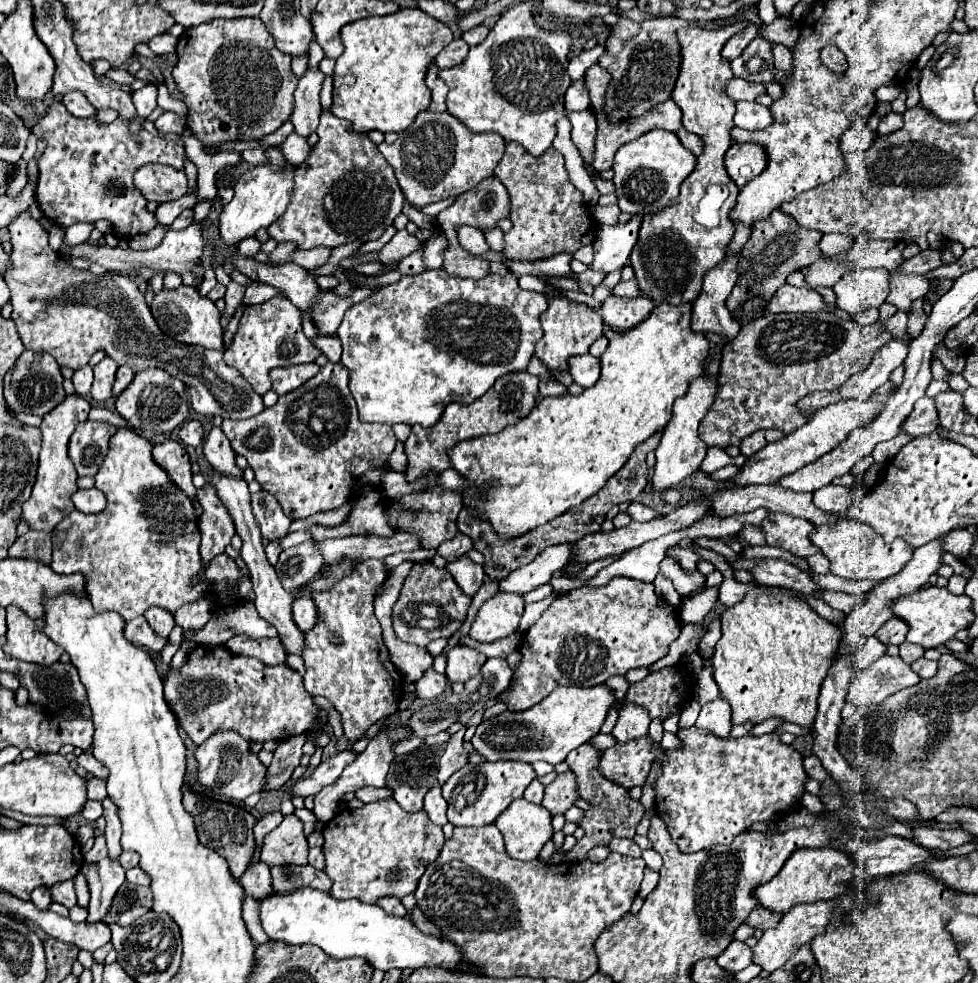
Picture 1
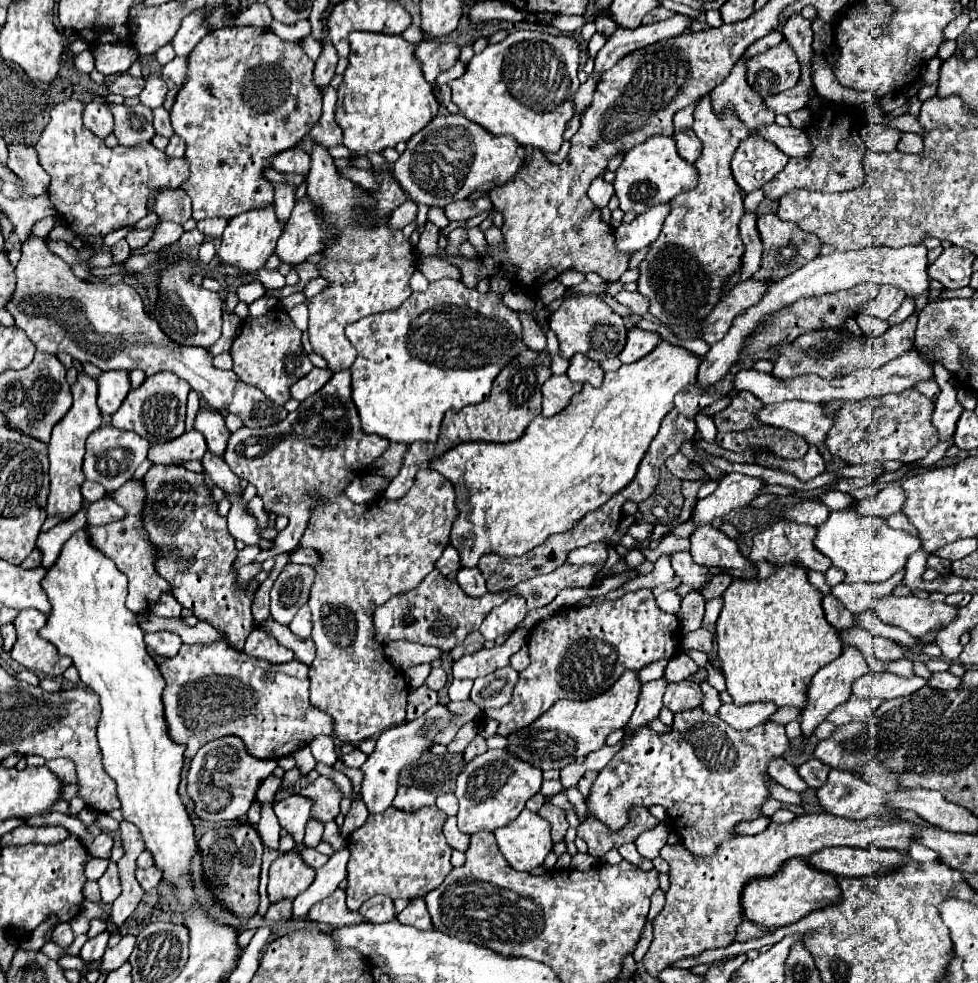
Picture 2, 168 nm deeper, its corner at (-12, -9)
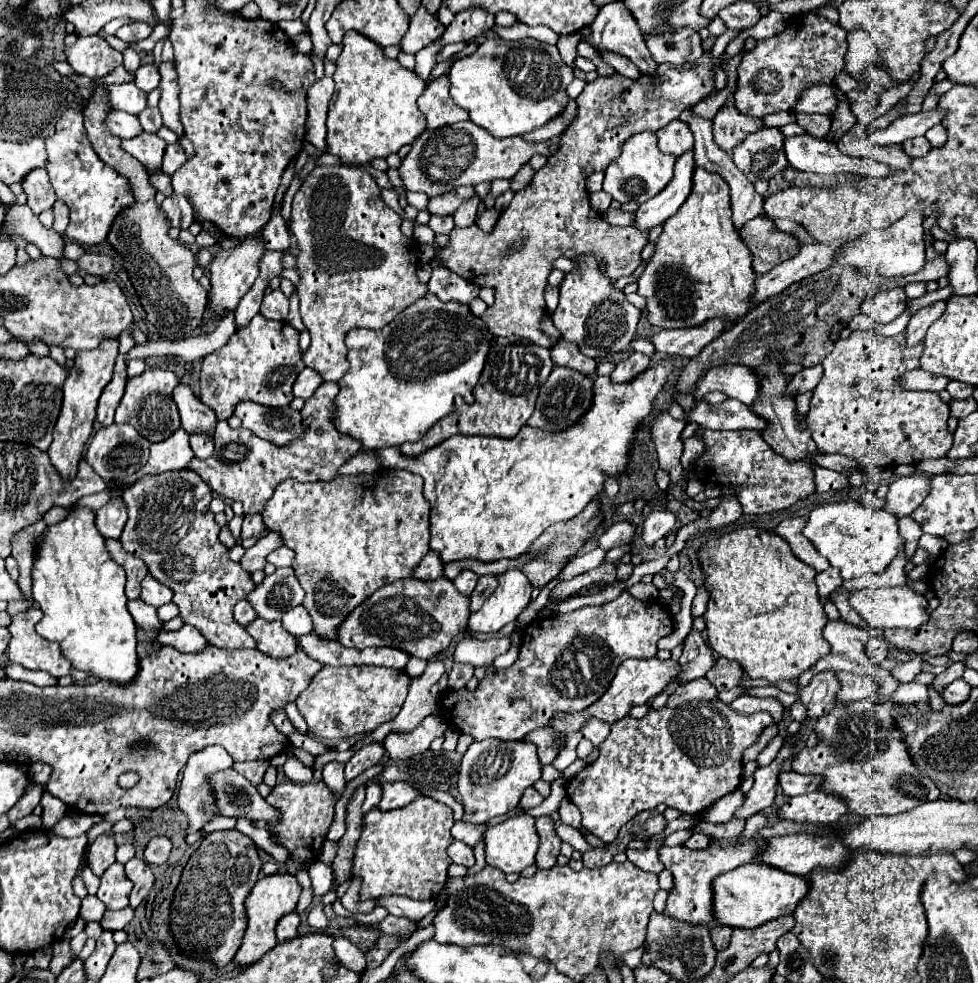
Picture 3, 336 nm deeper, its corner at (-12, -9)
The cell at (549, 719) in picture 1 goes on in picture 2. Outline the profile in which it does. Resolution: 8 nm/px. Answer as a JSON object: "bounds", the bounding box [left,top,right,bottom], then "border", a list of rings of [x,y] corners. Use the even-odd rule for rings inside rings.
{"bounds":[507,673,641,771],"border":[[[623,673],[623,677],[613,685],[613,689],[589,701],[569,701],[559,699],[547,713],[543,713],[529,727],[515,731],[507,737],[507,751],[533,767],[543,771],[547,769],[563,769],[575,763],[577,757],[589,755],[605,745],[609,733],[623,729],[631,719],[631,713],[637,707],[637,697],[641,691],[641,683],[637,673]]]}

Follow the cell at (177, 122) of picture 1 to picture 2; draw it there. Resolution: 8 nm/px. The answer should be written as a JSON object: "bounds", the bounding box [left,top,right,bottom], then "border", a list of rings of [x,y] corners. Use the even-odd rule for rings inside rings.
{"bounds":[165,135,187,157],"border":[[[173,135],[171,139],[169,139],[169,145],[167,145],[167,149],[165,149],[165,153],[167,155],[171,155],[171,157],[183,157],[185,155],[185,150],[187,149],[185,141],[181,139],[181,137],[177,137],[177,135]]]}

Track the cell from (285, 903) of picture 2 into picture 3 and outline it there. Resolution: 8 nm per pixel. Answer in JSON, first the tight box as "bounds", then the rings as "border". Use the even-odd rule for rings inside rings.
{"bounds":[277,913,301,943],"border":[[[289,913],[289,915],[285,915],[279,923],[277,923],[277,937],[279,937],[279,941],[283,943],[283,941],[289,941],[289,939],[293,939],[293,937],[297,937],[299,935],[299,923],[301,923],[301,919],[299,919],[299,915],[297,913]]]}

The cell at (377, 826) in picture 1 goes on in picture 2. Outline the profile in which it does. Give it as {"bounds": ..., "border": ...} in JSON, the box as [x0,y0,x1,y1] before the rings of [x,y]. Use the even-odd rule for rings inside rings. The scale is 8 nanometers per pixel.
{"bounds":[347,807,453,911],"border":[[[389,807],[385,813],[369,815],[367,821],[347,837],[347,849],[351,853],[347,863],[347,907],[359,911],[373,895],[417,899],[441,885],[453,869],[453,849],[441,833],[445,817],[447,815],[437,807],[425,807],[413,813]]]}

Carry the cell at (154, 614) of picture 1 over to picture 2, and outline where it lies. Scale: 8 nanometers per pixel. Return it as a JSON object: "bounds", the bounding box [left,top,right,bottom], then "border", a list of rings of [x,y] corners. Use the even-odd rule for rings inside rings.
{"bounds":[153,595,183,619],"border":[[[173,595],[161,597],[161,601],[157,603],[157,609],[153,609],[155,617],[161,617],[161,619],[181,619],[181,611],[183,611],[183,605]]]}

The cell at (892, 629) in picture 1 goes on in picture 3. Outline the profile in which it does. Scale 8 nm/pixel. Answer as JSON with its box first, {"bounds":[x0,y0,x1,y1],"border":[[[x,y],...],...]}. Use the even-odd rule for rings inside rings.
{"bounds":[865,637,889,663],"border":[[[871,637],[869,643],[865,645],[865,651],[873,663],[881,663],[889,655],[889,645],[883,637]]]}

